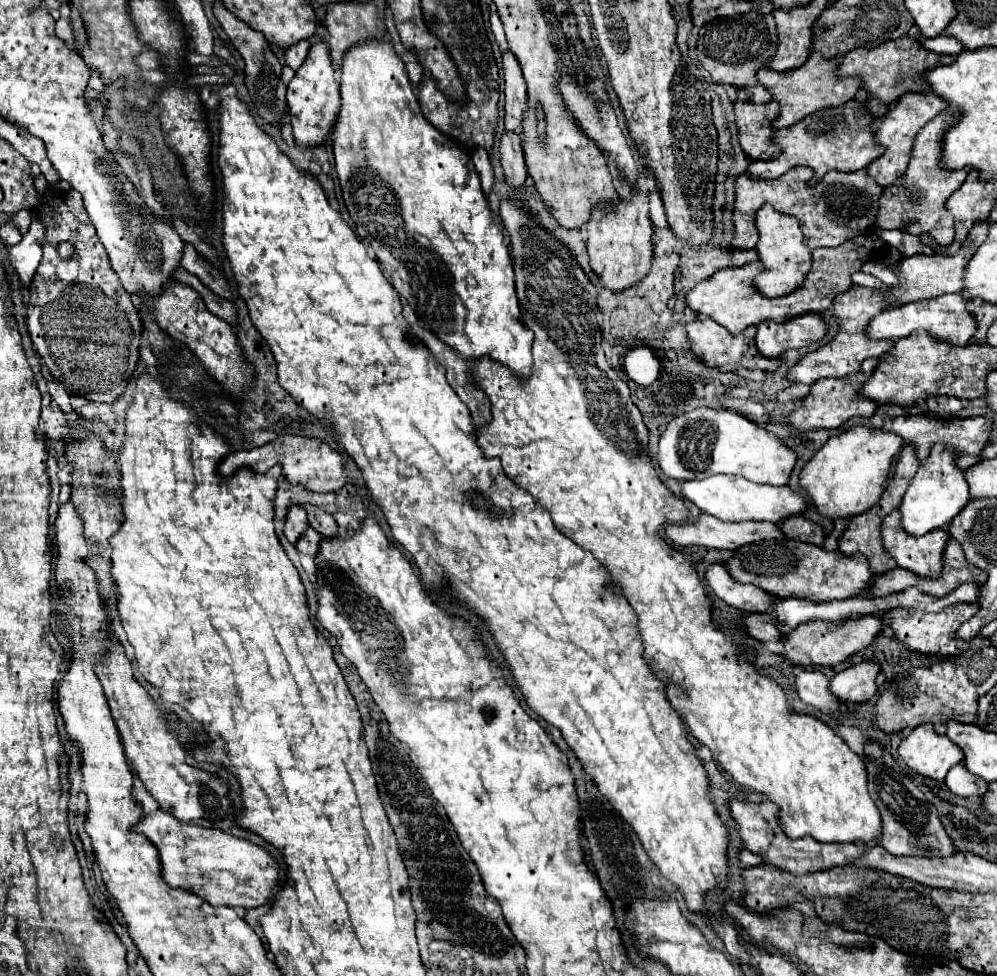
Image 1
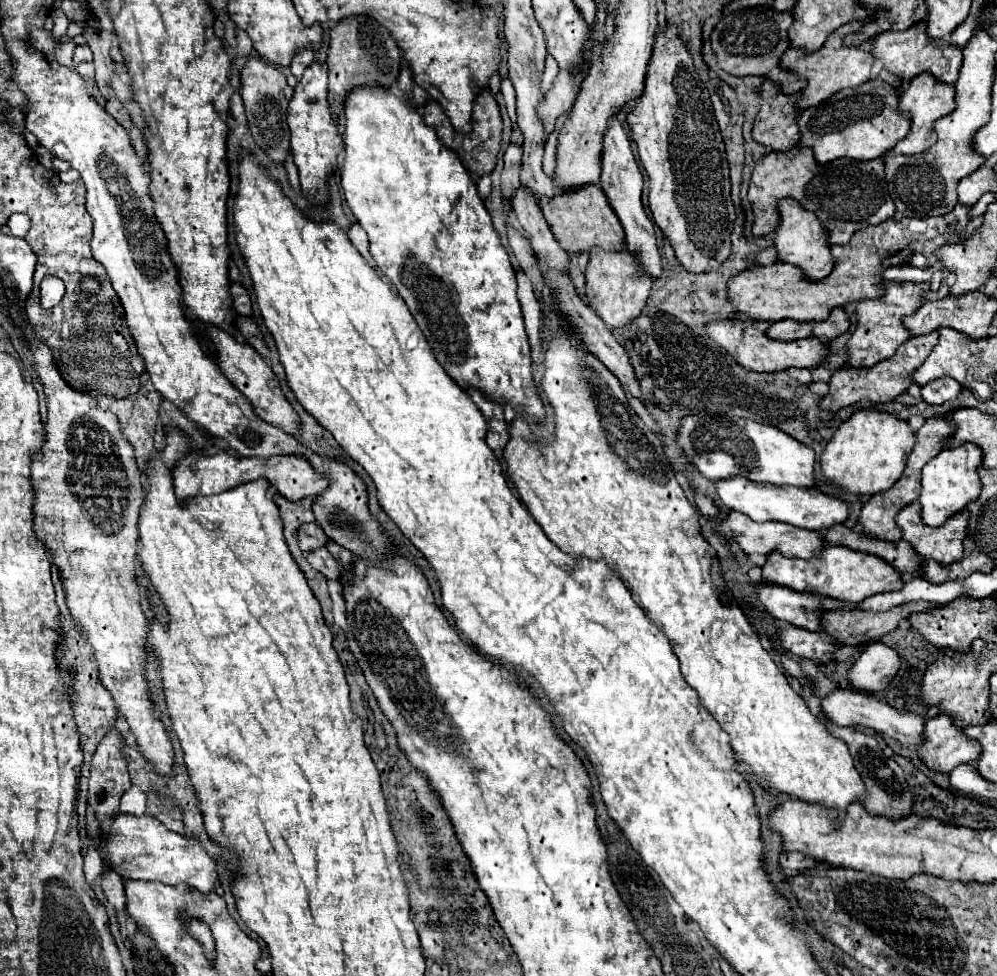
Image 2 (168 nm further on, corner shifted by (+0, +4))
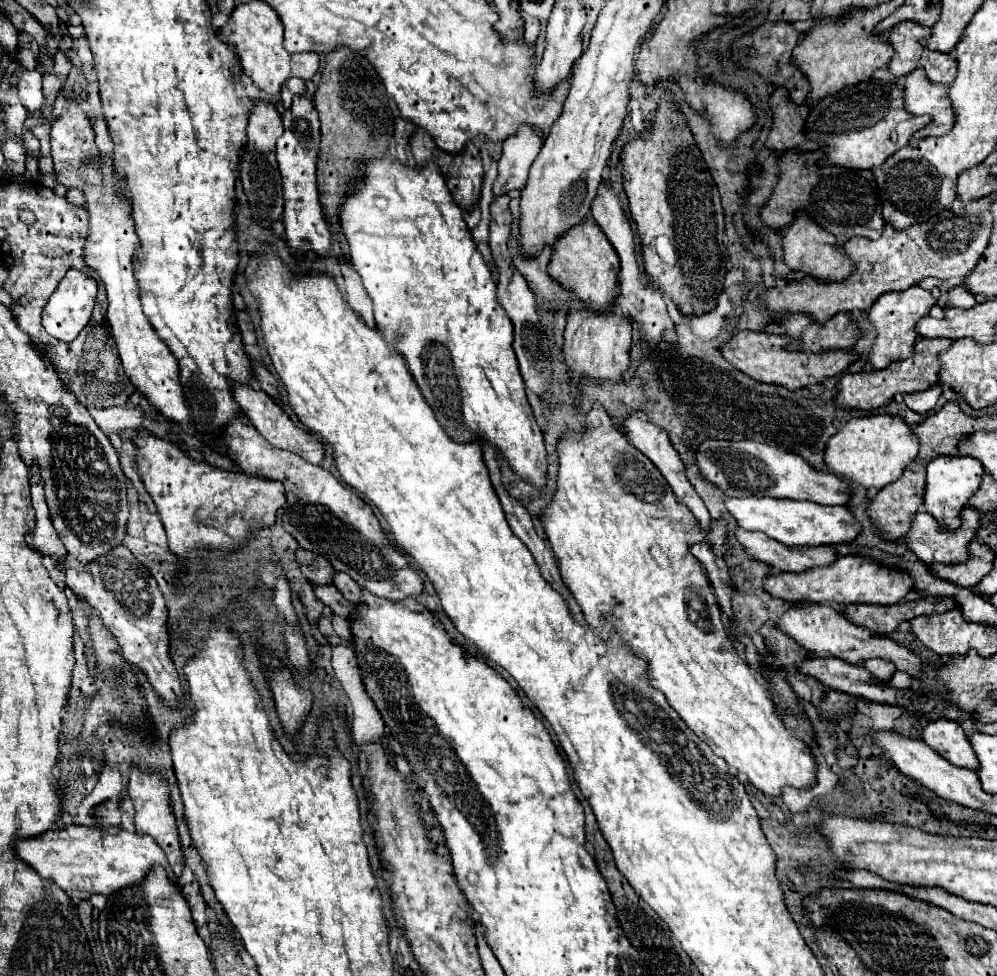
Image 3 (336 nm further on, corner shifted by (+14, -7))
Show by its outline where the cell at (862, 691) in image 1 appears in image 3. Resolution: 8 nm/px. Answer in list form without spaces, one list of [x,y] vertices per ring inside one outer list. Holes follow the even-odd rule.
[[[866,659],[864,669],[872,675],[872,681],[890,681],[892,675],[896,673],[896,667],[890,661],[884,659]]]

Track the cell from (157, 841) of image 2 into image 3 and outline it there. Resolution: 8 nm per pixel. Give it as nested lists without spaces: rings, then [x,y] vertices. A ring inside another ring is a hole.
[[[68,825],[58,833],[48,831],[40,837],[18,841],[16,853],[22,861],[28,861],[28,865],[32,865],[40,877],[56,881],[56,885],[60,885],[60,889],[64,889],[72,899],[90,899],[94,893],[114,895],[124,887],[142,883],[154,865],[164,867],[168,877],[176,881],[164,851],[152,841],[152,837],[130,833],[126,829],[112,835],[110,831],[96,827]]]

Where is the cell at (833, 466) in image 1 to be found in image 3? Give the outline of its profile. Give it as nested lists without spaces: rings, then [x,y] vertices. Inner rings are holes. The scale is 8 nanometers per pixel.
[[[872,415],[872,417],[850,419],[840,429],[840,433],[830,437],[824,451],[824,463],[830,473],[846,481],[854,481],[866,489],[880,491],[900,477],[900,473],[908,467],[908,463],[916,457],[916,453],[918,453],[918,441],[902,419],[890,415]]]

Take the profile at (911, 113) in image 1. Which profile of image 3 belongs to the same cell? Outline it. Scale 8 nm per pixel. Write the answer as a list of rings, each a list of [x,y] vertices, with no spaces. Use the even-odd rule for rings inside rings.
[[[916,69],[906,77],[906,83],[904,83],[904,109],[912,115],[930,115],[932,117],[932,121],[924,129],[918,129],[912,135],[910,145],[918,145],[924,135],[944,135],[944,133],[948,133],[948,127],[952,127],[952,121],[954,121],[952,107],[950,107],[950,101],[948,101],[948,85],[932,85],[924,77],[922,69]]]

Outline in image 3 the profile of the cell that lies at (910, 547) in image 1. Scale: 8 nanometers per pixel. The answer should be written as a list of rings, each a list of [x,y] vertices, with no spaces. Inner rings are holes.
[[[966,507],[962,511],[962,525],[954,531],[948,531],[948,533],[940,533],[940,527],[936,525],[936,521],[932,521],[932,517],[924,511],[918,511],[912,515],[912,521],[910,521],[910,529],[908,533],[902,537],[902,543],[906,545],[908,551],[912,551],[924,565],[930,565],[930,563],[944,563],[944,565],[956,565],[956,563],[964,563],[968,553],[966,553],[966,547],[972,539],[972,533],[976,533],[978,525],[980,525],[980,515],[976,513],[976,509],[970,509]]]

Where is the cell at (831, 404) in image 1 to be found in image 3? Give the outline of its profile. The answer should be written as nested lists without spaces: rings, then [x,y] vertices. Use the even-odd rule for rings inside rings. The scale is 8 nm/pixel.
[[[918,339],[914,345],[914,355],[904,361],[894,361],[882,371],[862,371],[854,375],[850,373],[842,375],[838,379],[838,395],[834,403],[838,407],[870,411],[888,405],[898,393],[916,393],[928,389],[930,385],[936,383],[936,353],[940,353],[940,349],[948,349],[948,345],[952,345],[952,341],[948,339],[936,339],[936,341]]]

